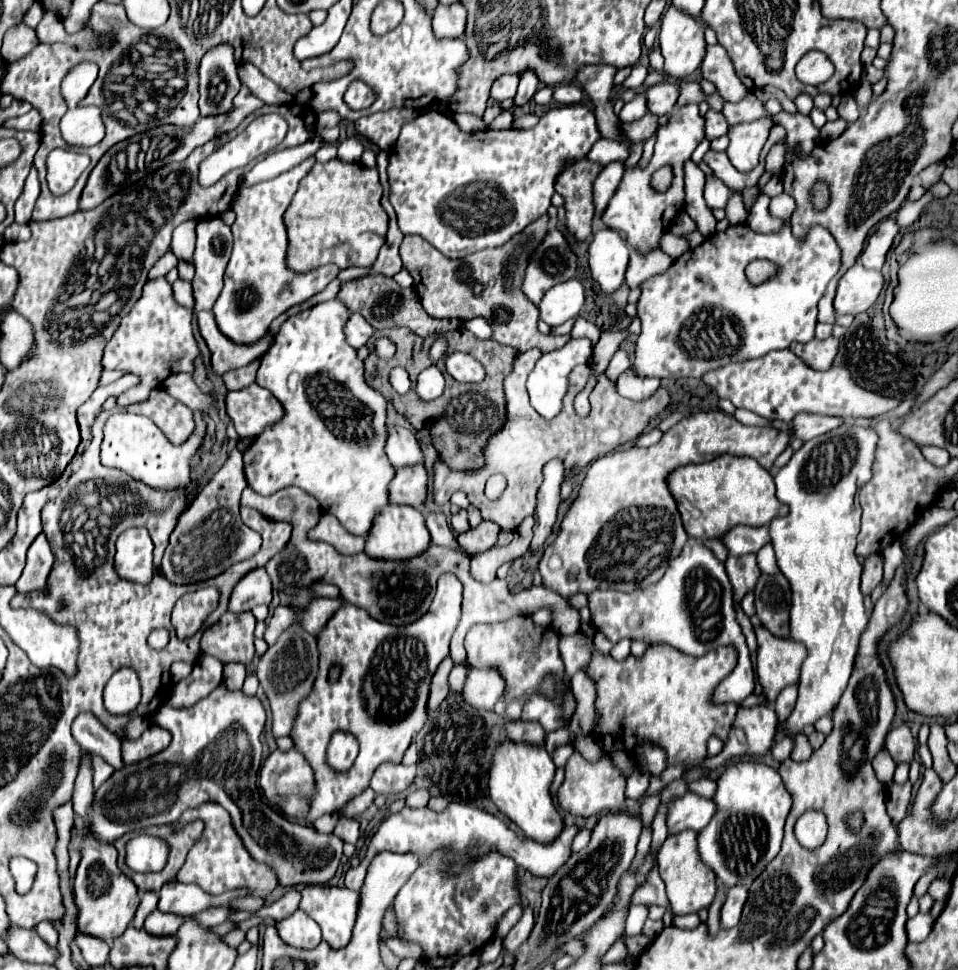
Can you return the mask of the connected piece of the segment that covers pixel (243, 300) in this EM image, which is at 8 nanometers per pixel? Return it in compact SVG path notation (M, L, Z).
M314 157L302 161L298 167L252 187L244 187L238 191L232 209L236 211L236 223L232 225L232 233L234 233L234 251L230 257L230 263L226 267L226 275L224 275L224 289L214 305L214 315L218 321L220 331L224 331L230 339L236 339L234 343L238 343L238 333L242 333L236 325L234 329L230 329L230 319L242 319L240 315L256 315L250 319L258 321L258 333L256 337L262 339L266 337L270 323L282 315L284 311L288 311L290 307L304 303L306 299L310 299L312 295L316 295L318 291L322 291L330 281L336 279L336 275L340 273L340 269L336 265L326 265L326 267L318 267L310 273L294 273L286 267L286 247L288 247L288 237L286 237L286 225L284 225L284 211L288 209L300 179L312 169L314 165Z

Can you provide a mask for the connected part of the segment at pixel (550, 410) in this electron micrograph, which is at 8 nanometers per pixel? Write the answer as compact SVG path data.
M570 339L564 347L542 355L542 359L536 363L534 371L528 377L528 395L530 395L532 407L544 419L552 419L552 417L556 417L560 413L562 399L564 399L564 395L568 391L568 375L570 375L570 371L580 363L590 363L590 359L592 359L592 341L590 339Z

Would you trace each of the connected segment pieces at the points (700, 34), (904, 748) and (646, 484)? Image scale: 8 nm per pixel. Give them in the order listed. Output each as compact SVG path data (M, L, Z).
M674 5L660 21L660 49L664 55L664 71L676 79L692 75L706 55L706 25L696 17L676 9Z
M902 723L900 727L890 729L888 737L886 737L886 749L892 755L892 759L896 763L904 763L904 761L912 761L914 755L914 737L908 729L906 723Z
M700 411L678 425L670 427L664 437L652 447L630 447L624 451L612 451L600 459L596 459L586 477L582 481L580 493L572 503L570 511L562 521L562 529L552 545L546 547L544 557L540 561L540 575L544 579L544 587L556 591L562 597L570 597L578 591L594 591L594 589L620 589L620 591L634 591L644 589L660 581L666 571L666 561L680 555L688 535L682 527L680 513L676 509L676 501L666 483L666 475L674 469L690 463L704 463L712 461L720 455L734 455L734 457L752 457L758 461L760 467L772 469L776 457L786 449L790 443L790 433L778 431L772 427L746 427L738 423L732 415L724 411Z

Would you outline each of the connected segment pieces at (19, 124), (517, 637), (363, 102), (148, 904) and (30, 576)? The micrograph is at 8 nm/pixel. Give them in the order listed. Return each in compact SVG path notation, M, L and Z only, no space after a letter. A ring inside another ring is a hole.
M32 109L30 113L22 115L22 117L16 117L16 119L8 119L2 123L2 127L8 127L8 129L28 129L28 131L38 131L40 129L40 123L42 123L42 117L36 109Z
M516 615L516 619L494 623L494 625L474 625L466 635L466 663L470 667L496 669L506 683L506 701L512 703L526 695L526 705L522 721L538 721L546 733L556 731L566 725L562 695L570 691L570 677L564 671L564 661L558 651L560 635L552 627L540 627L532 621L532 615ZM554 675L554 697L548 699L542 693L542 679Z
M352 81L346 95L344 95L344 101L352 109L366 109L374 103L374 93L364 81Z
M144 891L142 893L142 901L138 905L138 911L136 911L136 917L134 917L134 927L136 929L142 929L142 923L144 919L156 909L156 903L158 903L158 895L154 891Z
M40 533L36 537L36 541L32 543L32 547L28 549L26 567L22 573L22 593L42 591L46 587L46 579L52 571L52 563L54 563L52 547L50 547L46 535Z

